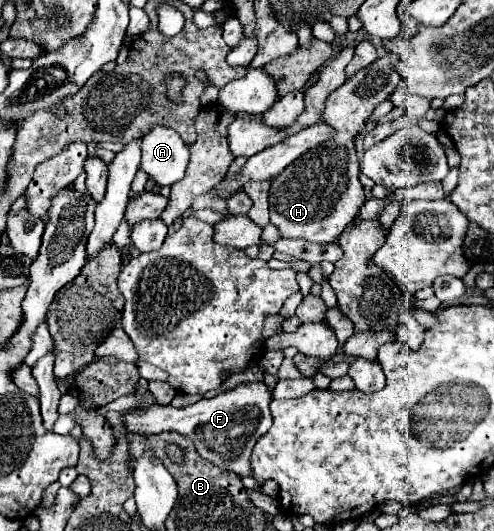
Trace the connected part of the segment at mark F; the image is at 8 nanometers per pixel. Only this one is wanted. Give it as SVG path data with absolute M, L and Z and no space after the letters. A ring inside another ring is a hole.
M246 383L238 385L226 393L216 395L214 399L200 399L194 405L176 409L172 405L160 407L152 405L146 409L130 409L126 419L126 429L140 435L152 435L162 431L178 431L186 437L190 437L198 449L198 453L220 467L226 467L238 475L252 475L250 473L250 451L256 445L256 441L272 427L272 415L270 415L270 401L272 401L272 389L266 383Z

